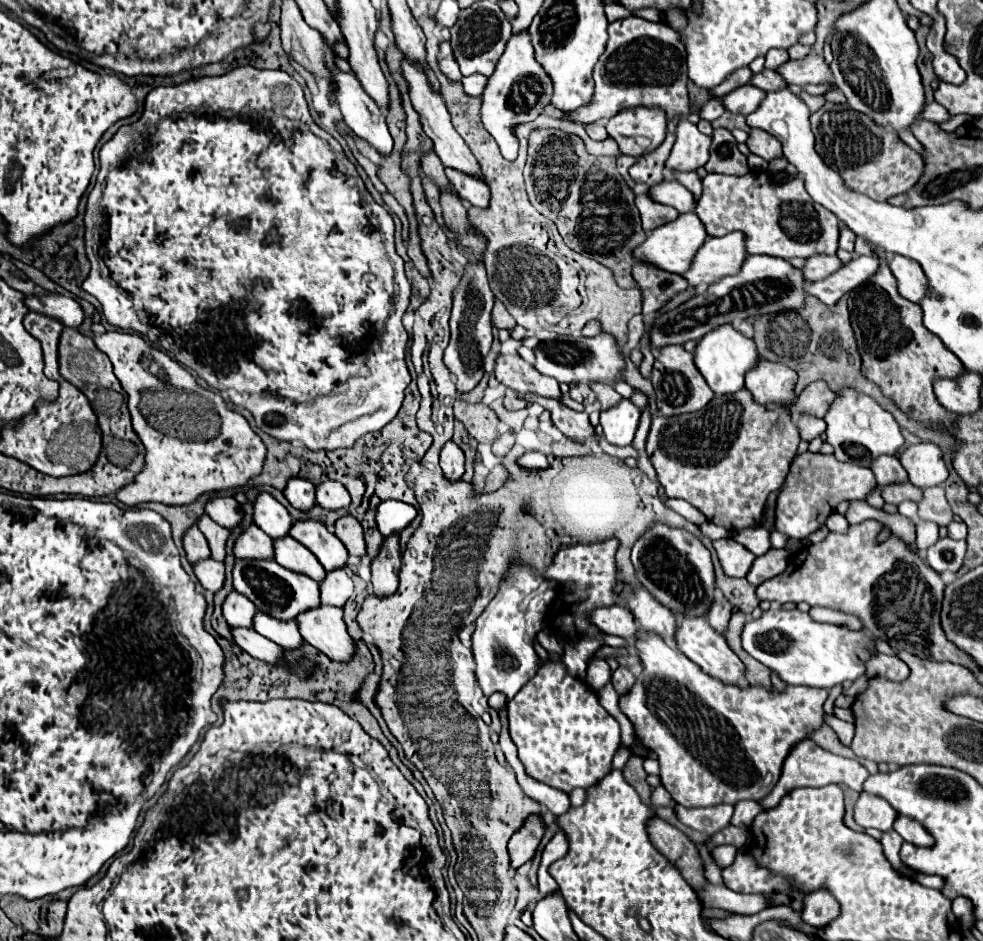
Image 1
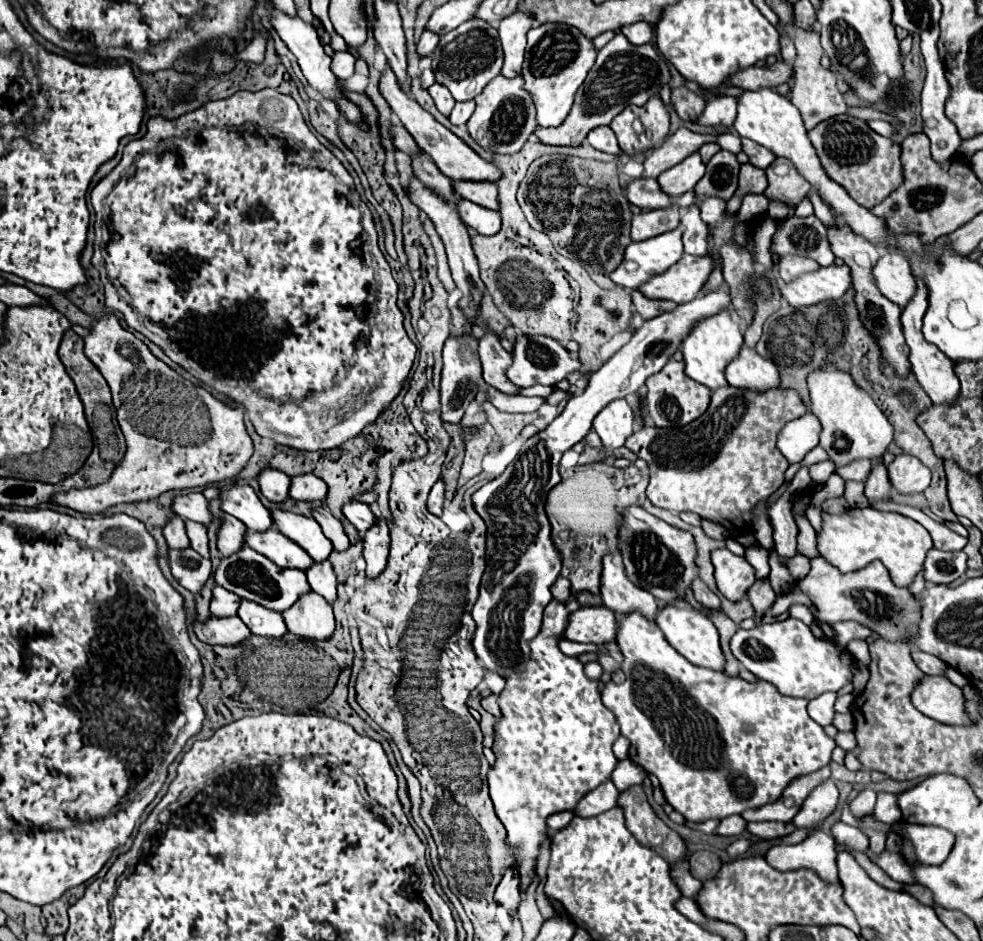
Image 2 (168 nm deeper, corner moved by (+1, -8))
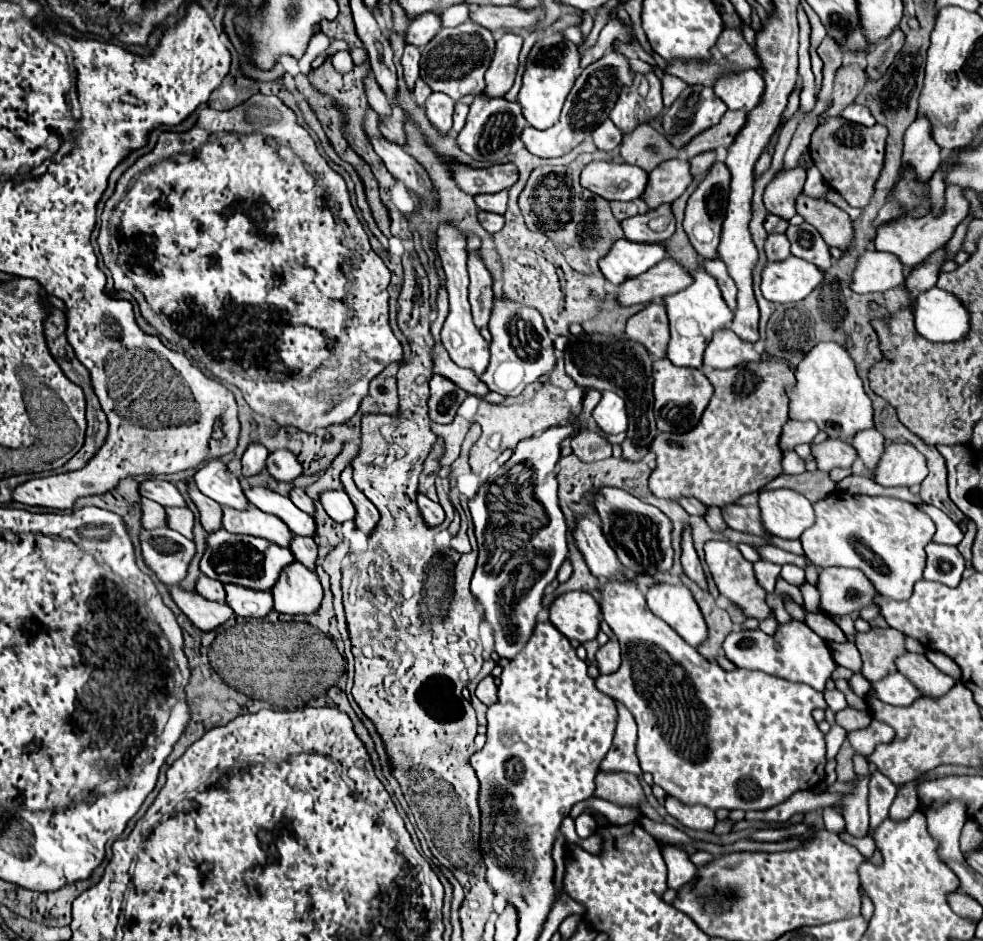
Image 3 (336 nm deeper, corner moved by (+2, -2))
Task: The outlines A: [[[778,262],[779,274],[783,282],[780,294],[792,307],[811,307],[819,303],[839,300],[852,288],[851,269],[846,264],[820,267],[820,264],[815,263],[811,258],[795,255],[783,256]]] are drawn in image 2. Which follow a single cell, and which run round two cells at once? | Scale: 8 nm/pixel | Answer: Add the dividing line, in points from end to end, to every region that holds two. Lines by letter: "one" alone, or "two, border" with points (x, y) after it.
A: two, border (819, 266), (814, 271), (802, 273), (789, 282), (783, 283)

